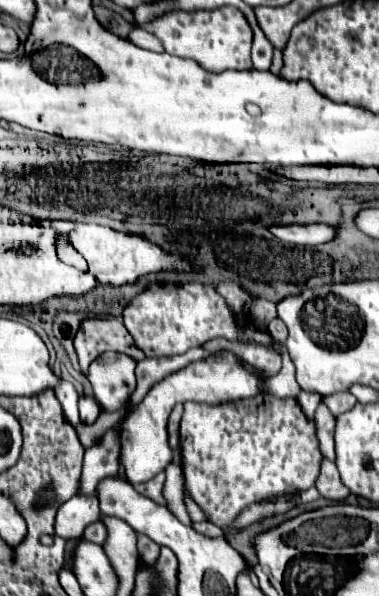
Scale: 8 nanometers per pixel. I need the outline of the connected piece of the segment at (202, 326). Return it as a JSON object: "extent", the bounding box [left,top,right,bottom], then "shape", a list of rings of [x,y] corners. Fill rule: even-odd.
{"extent":[125,285,269,357],"shape":[[[151,285],[145,293],[137,295],[133,303],[125,309],[125,327],[135,339],[135,345],[143,349],[147,357],[155,355],[177,355],[185,353],[191,347],[199,347],[201,343],[213,337],[225,339],[251,339],[263,345],[269,345],[269,335],[261,333],[253,323],[247,323],[247,331],[239,335],[233,313],[221,295],[215,293],[209,285]]]}

